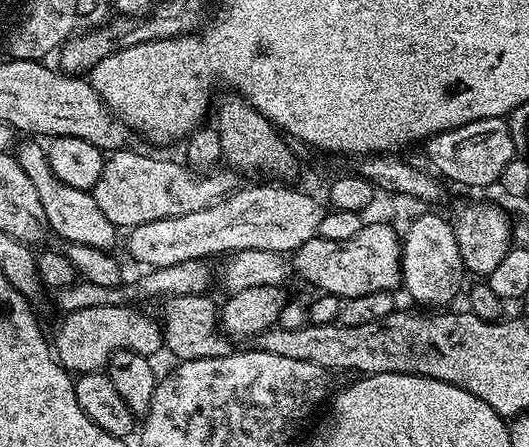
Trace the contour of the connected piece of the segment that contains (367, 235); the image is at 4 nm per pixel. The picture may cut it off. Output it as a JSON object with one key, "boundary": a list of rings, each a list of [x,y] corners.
{"boundary":[[[368,221],[349,240],[310,238],[290,255],[289,262],[294,273],[296,270],[309,285],[316,286],[316,291],[335,294],[342,300],[373,292],[395,292],[403,280],[401,234],[387,222]]]}

